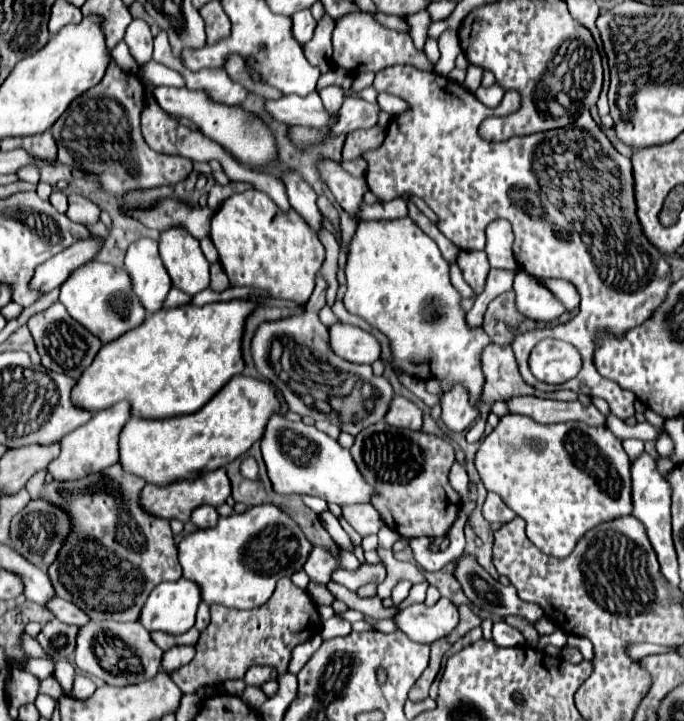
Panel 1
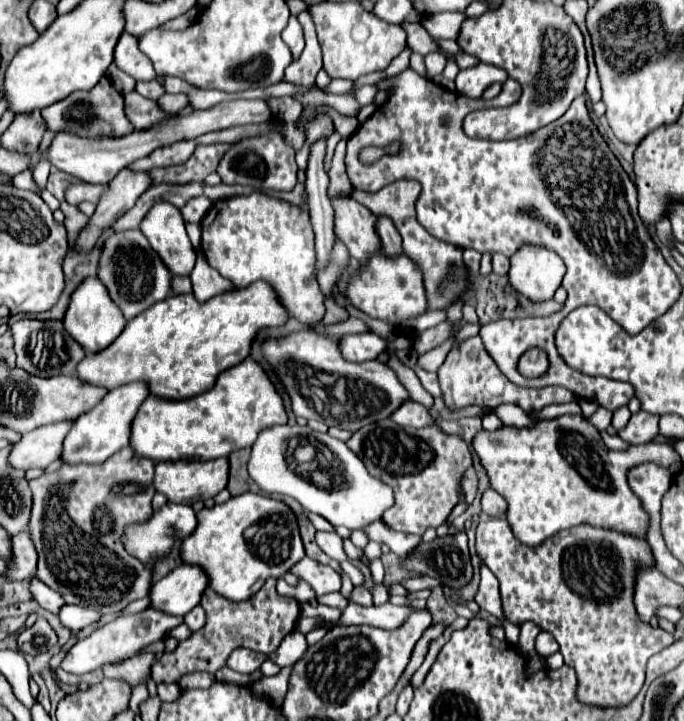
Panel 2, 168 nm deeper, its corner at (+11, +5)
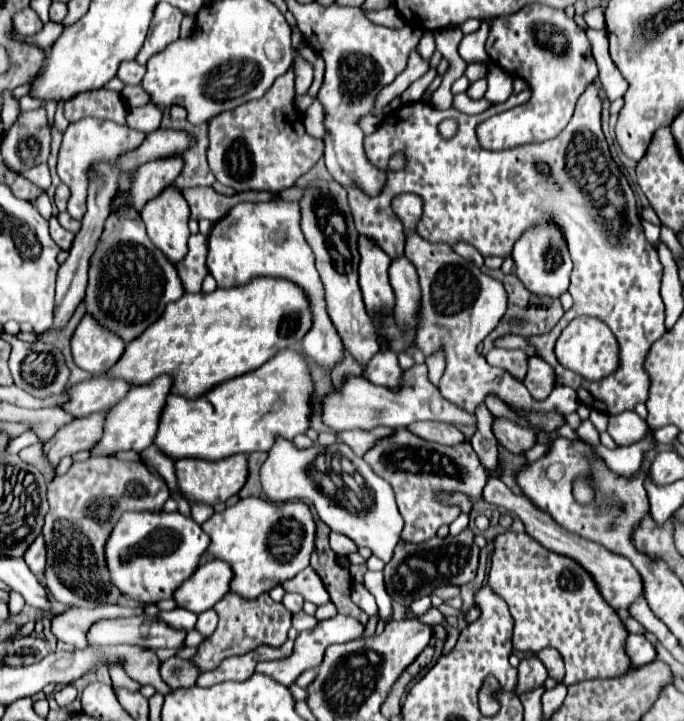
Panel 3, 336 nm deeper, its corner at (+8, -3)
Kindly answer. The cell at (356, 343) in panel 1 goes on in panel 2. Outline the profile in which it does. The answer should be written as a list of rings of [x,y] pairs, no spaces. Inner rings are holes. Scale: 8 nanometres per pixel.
[[[374,332],[348,334],[340,340],[340,350],[342,350],[344,358],[348,358],[350,362],[376,360],[378,354],[382,354],[386,350],[386,340]]]

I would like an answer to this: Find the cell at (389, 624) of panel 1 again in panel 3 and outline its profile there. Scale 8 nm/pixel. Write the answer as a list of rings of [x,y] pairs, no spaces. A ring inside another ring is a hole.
[[[303,610],[301,612],[297,612],[297,614],[293,614],[293,628],[297,630],[297,632],[303,632],[303,630],[309,630],[311,626],[315,626],[315,616],[309,616],[309,614],[305,614]]]

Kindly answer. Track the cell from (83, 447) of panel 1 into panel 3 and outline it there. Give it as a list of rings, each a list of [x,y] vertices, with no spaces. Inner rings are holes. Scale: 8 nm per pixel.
[[[159,376],[151,384],[133,386],[121,402],[117,402],[115,406],[111,406],[107,410],[105,424],[103,424],[103,436],[89,450],[91,456],[115,456],[115,454],[127,452],[127,450],[141,452],[147,446],[151,446],[157,424],[159,424],[159,414],[165,406],[165,398],[169,394],[169,388],[171,388],[171,378],[169,376]]]

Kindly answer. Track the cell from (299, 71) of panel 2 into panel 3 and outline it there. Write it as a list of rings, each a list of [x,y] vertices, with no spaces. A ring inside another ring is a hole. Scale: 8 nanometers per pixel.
[[[289,70],[279,76],[271,90],[261,100],[245,102],[235,110],[223,112],[209,122],[209,150],[207,160],[215,178],[235,188],[245,190],[273,190],[291,188],[321,156],[323,142],[311,138],[303,128],[303,116],[293,106],[295,78]]]

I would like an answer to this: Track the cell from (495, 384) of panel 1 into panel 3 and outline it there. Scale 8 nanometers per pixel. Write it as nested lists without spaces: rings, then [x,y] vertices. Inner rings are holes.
[[[399,194],[399,198],[393,198],[391,208],[395,210],[395,214],[399,214],[403,230],[407,230],[405,256],[417,268],[421,284],[416,344],[425,357],[439,348],[447,354],[447,368],[439,382],[443,398],[455,402],[455,406],[463,406],[463,410],[467,410],[469,414],[473,414],[477,406],[483,404],[491,394],[495,394],[509,406],[523,406],[523,410],[555,410],[563,416],[575,412],[579,406],[575,390],[567,386],[557,386],[543,402],[539,402],[531,398],[531,394],[527,394],[527,388],[509,372],[493,368],[485,362],[485,358],[477,352],[477,346],[499,324],[501,316],[507,310],[507,294],[503,284],[483,274],[475,264],[467,262],[465,258],[459,258],[459,254],[455,254],[451,246],[431,244],[415,234],[415,226],[423,212],[423,200],[419,200],[417,194]]]

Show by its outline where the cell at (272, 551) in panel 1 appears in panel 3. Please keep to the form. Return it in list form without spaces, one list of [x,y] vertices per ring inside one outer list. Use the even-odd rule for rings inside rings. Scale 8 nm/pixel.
[[[261,496],[243,498],[235,506],[225,508],[223,512],[215,512],[207,522],[201,524],[201,528],[211,538],[207,554],[227,562],[233,570],[231,592],[247,600],[269,592],[273,586],[307,568],[315,540],[315,522],[307,504],[277,504]]]

